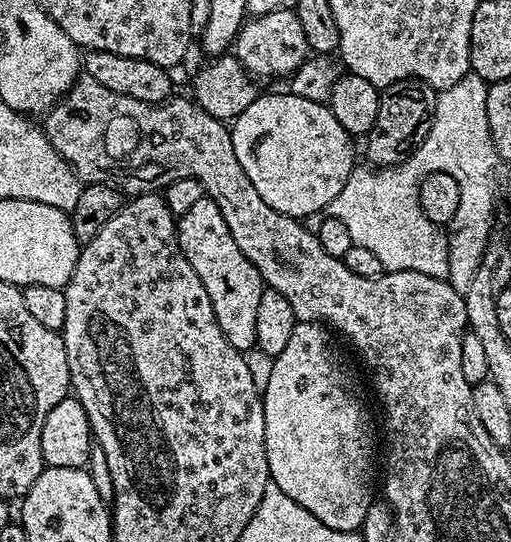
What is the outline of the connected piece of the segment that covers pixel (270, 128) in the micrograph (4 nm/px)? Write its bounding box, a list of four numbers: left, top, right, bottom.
[230,91,357,219]

